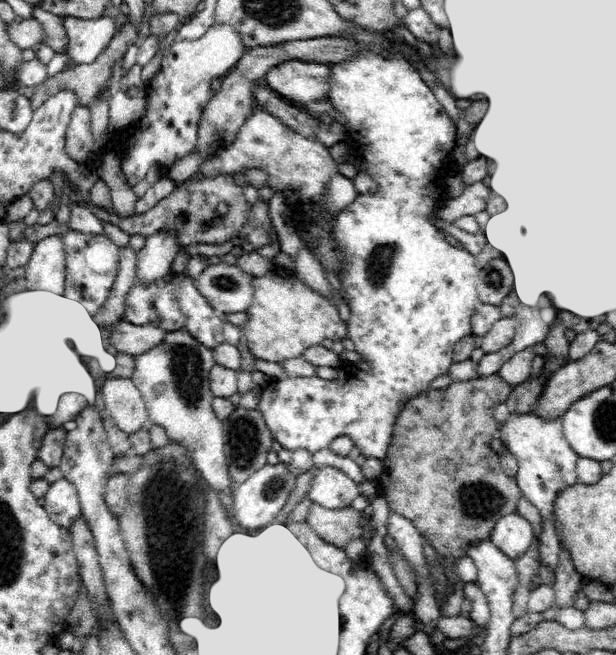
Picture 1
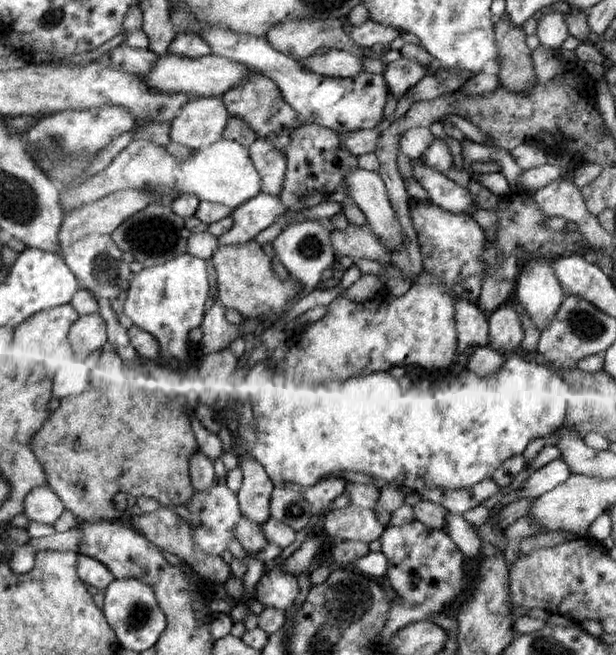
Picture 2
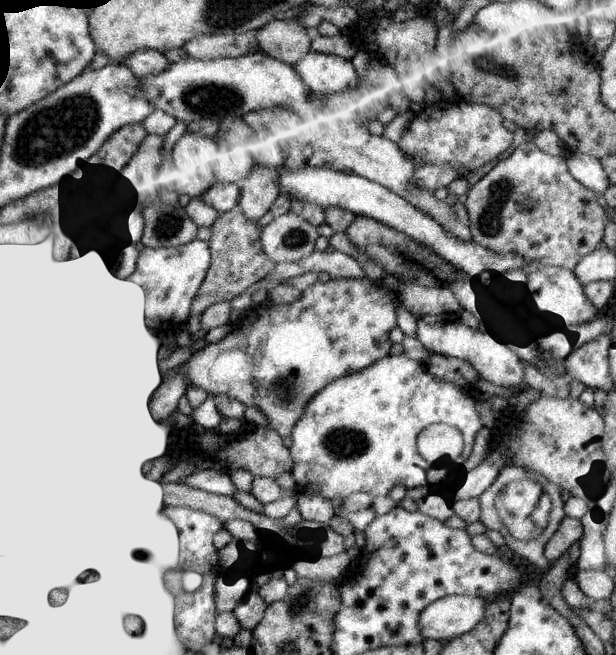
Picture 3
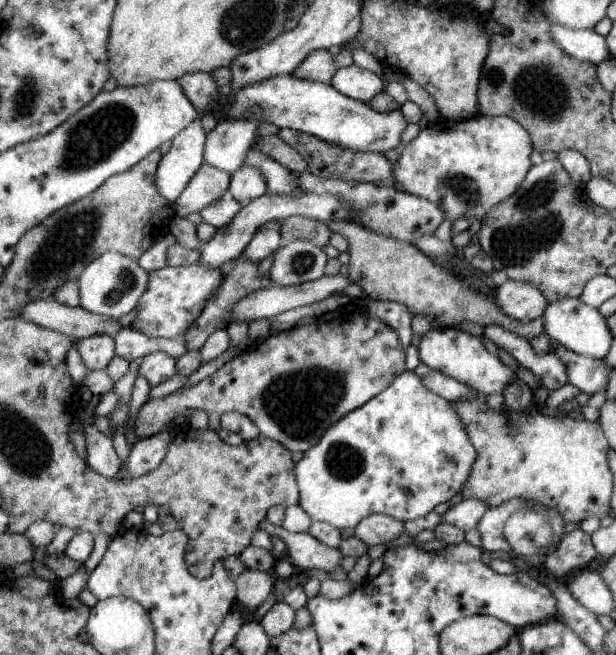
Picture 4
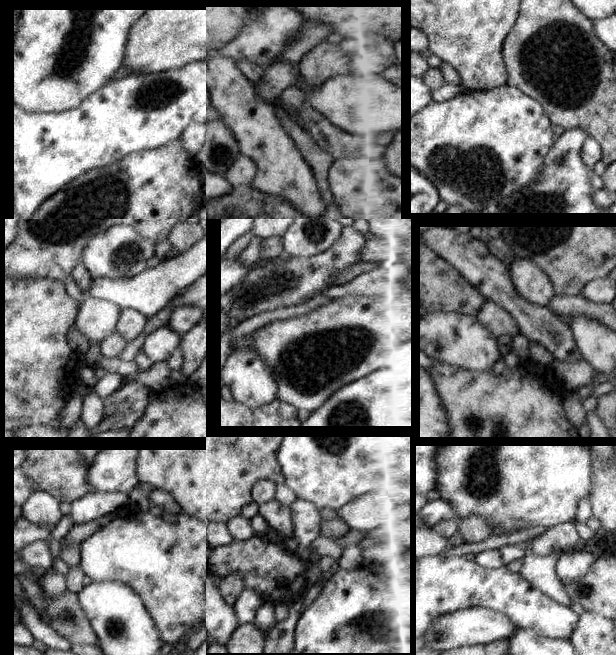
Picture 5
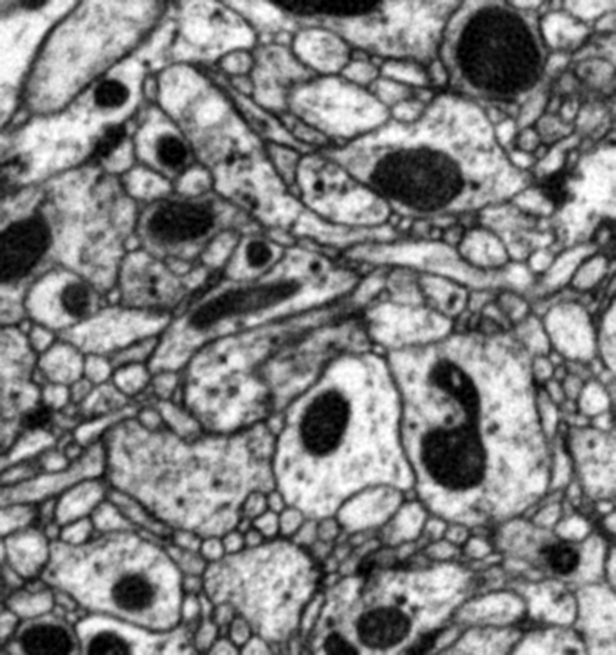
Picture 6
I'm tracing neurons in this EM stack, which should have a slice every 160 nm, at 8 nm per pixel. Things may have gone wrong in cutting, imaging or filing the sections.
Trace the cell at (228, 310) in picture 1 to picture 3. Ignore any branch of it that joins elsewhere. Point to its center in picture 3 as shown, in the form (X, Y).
(290, 238)

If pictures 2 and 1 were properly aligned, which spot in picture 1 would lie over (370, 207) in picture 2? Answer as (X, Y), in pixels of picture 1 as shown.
(182, 228)

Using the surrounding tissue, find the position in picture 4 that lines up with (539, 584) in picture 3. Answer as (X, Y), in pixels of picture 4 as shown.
(548, 608)

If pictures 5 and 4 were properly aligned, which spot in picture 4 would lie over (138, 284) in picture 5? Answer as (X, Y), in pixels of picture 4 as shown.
(130, 320)

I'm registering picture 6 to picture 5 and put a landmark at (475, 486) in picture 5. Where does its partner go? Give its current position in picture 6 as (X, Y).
(460, 475)

